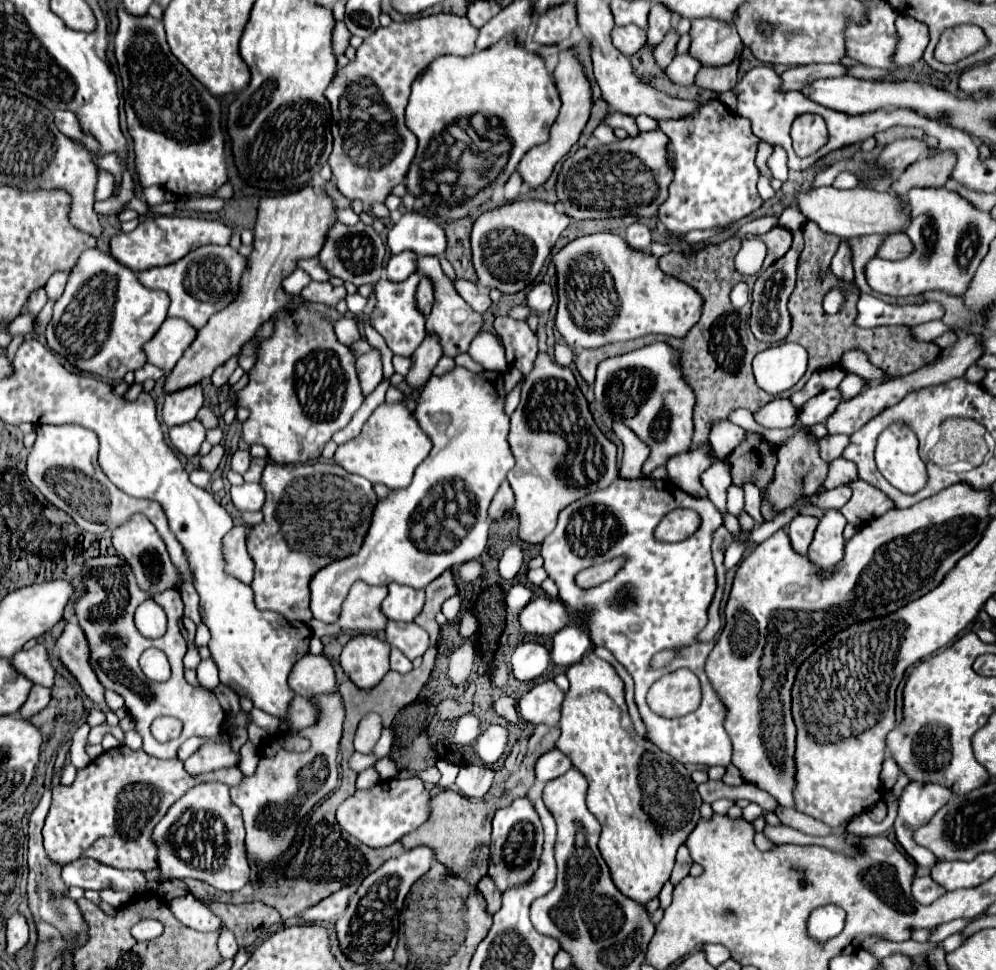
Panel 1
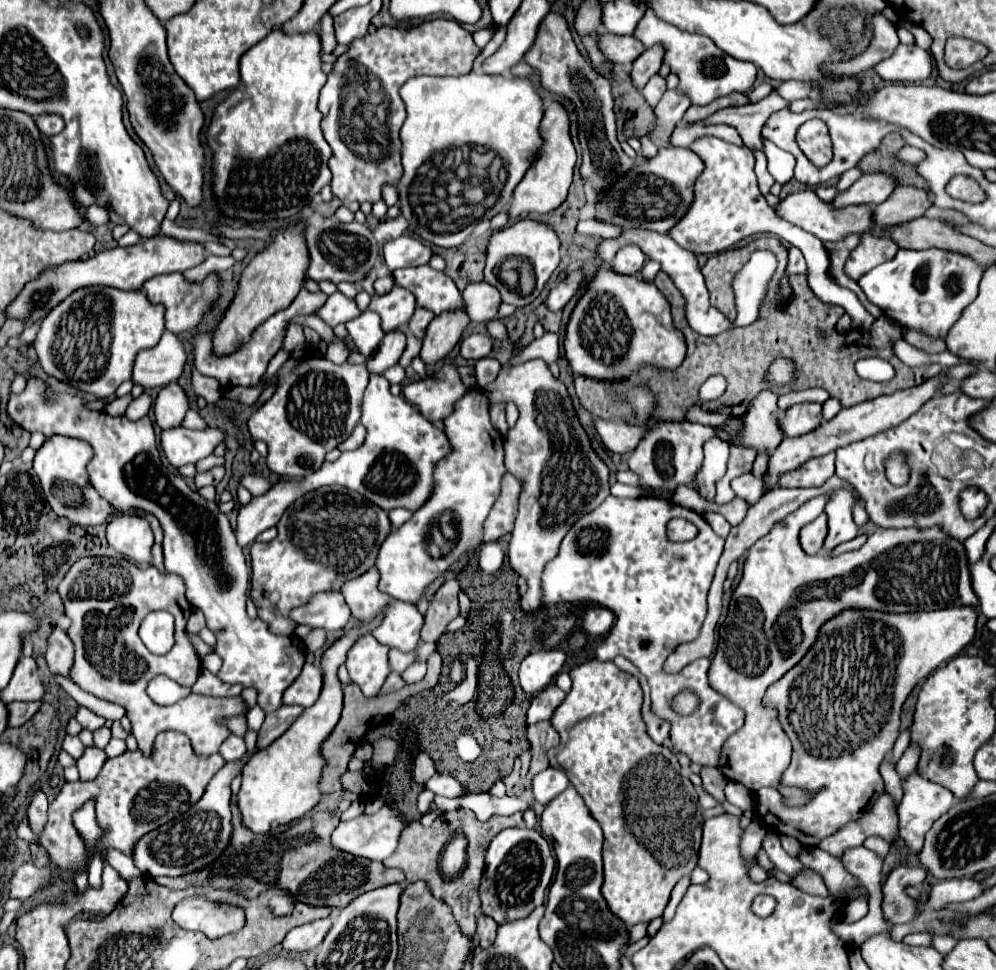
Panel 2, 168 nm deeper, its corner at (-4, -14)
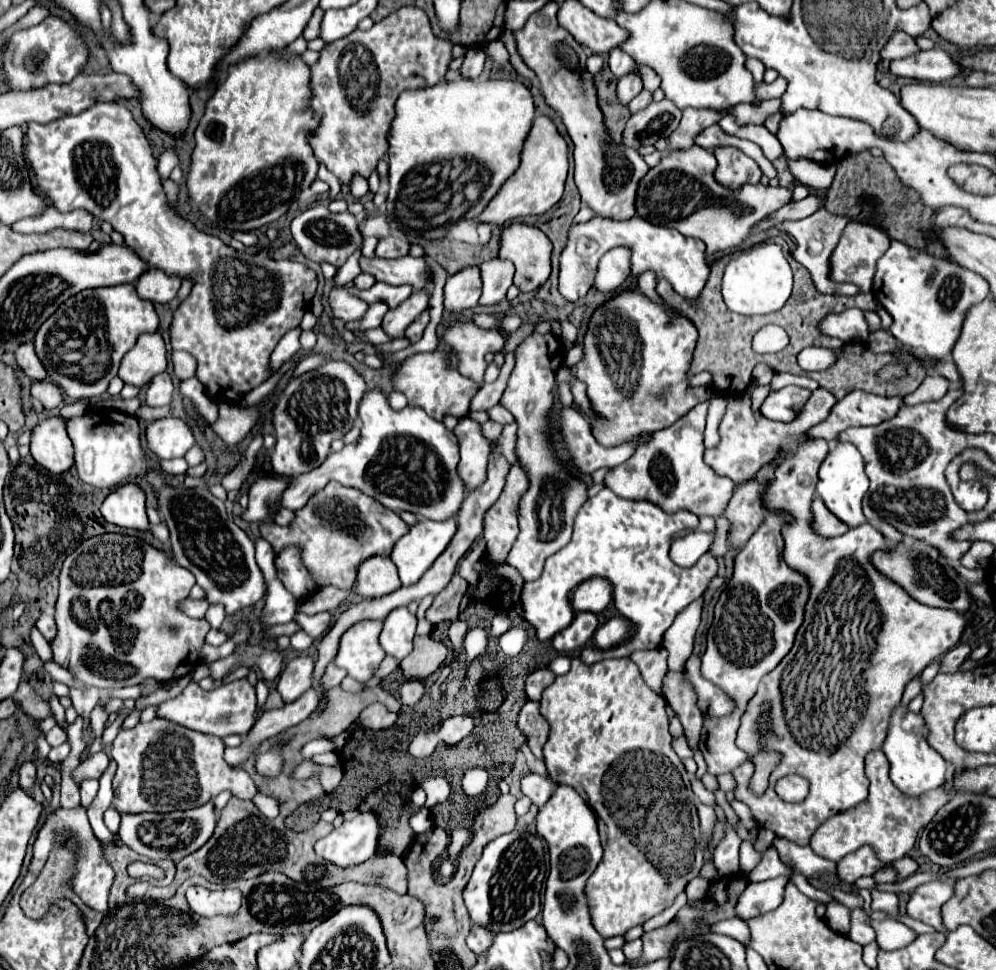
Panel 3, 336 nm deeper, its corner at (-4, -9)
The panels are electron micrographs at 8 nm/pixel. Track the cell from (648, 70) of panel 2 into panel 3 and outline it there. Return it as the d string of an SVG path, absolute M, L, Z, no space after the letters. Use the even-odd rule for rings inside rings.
M636 70L628 72L618 80L618 98L622 104L628 104L634 96L638 96L642 90L642 78Z

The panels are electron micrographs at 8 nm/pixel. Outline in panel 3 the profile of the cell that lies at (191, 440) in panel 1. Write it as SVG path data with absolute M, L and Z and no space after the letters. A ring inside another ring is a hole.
M174 416L148 424L146 438L148 448L162 460L184 456L196 444L192 428L184 420Z

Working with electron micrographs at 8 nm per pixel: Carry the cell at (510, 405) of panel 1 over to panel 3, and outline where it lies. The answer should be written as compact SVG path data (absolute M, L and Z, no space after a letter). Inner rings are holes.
M500 404L492 406L492 408L488 410L488 416L490 416L490 420L494 420L494 422L498 422L498 424L508 424L508 422L514 420L514 416L512 416L504 406L500 406Z

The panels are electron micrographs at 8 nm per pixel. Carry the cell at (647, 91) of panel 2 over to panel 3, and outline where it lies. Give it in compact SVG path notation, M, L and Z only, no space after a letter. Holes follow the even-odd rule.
M642 90L630 104L628 104L628 108L630 108L630 112L638 112L638 110L642 110L642 108L646 108L648 104L652 102L652 92L648 92L648 90Z

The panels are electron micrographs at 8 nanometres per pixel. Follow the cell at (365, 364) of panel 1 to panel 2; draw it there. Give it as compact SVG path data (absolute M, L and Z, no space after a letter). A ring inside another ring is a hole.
M390 331L384 335L380 347L372 353L372 359L368 359L366 367L372 373L382 373L388 367L396 365L400 355L404 353L406 347L406 335L402 331Z

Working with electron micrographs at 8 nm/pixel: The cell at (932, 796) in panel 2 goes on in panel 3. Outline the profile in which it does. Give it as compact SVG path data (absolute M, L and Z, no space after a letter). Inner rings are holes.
M898 706L892 714L892 724L890 724L890 732L888 738L882 746L888 762L890 762L890 778L894 782L896 788L900 788L906 796L910 798L918 798L934 788L940 788L946 782L946 774L950 770L948 762L928 746L926 742L926 724L924 718L920 714L912 714L908 712L908 708Z

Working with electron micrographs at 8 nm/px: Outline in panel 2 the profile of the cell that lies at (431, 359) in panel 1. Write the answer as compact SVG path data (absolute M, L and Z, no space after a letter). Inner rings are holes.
M466 309L460 311L444 311L442 315L434 317L428 325L420 357L424 363L440 363L452 351L452 347L460 341L462 331L470 323Z

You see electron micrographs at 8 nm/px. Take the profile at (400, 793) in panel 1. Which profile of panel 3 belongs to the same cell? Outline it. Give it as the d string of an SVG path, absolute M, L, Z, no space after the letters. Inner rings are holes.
M362 812L318 840L316 854L338 866L354 866L366 862L376 854L378 840L380 824L376 814Z

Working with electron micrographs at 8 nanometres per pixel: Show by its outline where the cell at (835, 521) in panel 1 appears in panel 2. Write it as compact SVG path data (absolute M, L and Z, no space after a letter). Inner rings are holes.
M832 489L828 495L828 503L824 507L824 513L828 515L828 537L824 541L822 551L830 553L836 545L854 539L860 529L852 519L852 509L858 503L854 489Z

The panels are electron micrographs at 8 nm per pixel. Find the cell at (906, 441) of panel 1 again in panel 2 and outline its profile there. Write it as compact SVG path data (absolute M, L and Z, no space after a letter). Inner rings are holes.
M894 453L888 461L886 461L886 475L894 485L906 483L908 481L908 465L902 453Z

